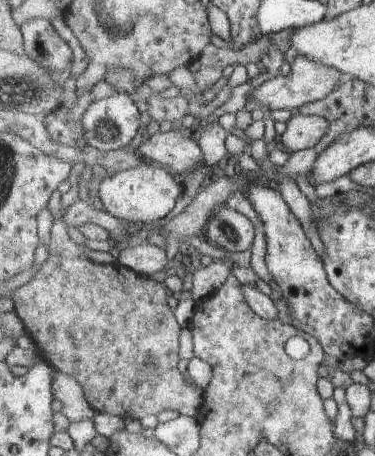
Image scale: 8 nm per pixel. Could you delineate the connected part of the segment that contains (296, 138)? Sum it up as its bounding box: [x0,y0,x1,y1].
[280,114,329,152]

